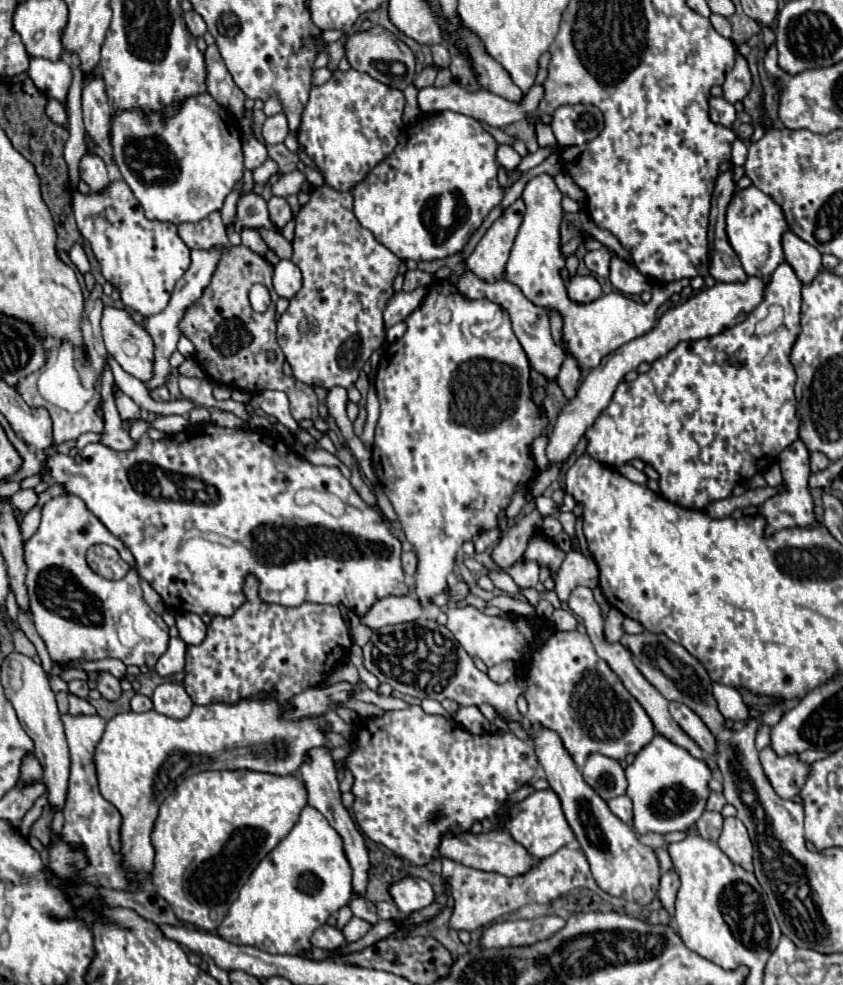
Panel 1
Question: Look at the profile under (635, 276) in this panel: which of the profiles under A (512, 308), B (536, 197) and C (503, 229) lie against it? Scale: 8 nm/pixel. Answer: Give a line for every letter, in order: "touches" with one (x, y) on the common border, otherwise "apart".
A: apart
B: touches (624, 294)
C: apart

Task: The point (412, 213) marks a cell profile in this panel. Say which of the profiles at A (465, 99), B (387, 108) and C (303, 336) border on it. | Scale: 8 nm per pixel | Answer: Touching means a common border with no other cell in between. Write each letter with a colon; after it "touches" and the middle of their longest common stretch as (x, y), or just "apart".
A: touches (455, 111)
B: touches (379, 161)
C: touches (370, 230)

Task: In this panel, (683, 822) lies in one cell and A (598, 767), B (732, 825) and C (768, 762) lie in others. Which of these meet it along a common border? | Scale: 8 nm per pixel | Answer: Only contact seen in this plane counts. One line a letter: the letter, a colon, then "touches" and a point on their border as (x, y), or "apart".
A: touches (626, 781)
B: apart
C: apart

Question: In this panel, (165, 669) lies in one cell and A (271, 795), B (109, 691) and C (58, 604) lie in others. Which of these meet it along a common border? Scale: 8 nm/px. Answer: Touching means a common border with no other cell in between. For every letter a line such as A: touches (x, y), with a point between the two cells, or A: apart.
A: apart
B: apart
C: touches (163, 653)

